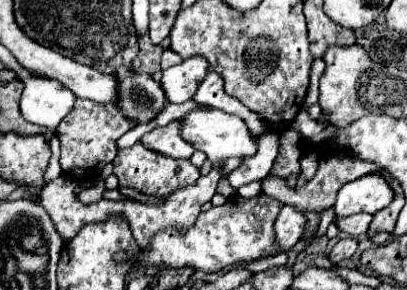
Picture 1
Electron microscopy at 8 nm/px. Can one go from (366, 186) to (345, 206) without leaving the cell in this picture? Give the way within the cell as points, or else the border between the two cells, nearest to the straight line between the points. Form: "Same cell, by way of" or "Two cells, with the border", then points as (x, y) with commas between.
Same cell, by way of (355, 199)

